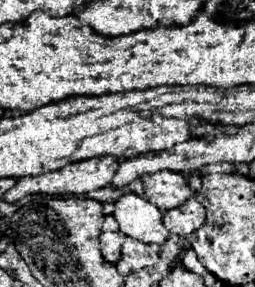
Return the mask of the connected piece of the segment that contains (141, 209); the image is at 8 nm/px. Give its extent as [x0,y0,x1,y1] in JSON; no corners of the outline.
[114,194,168,246]

